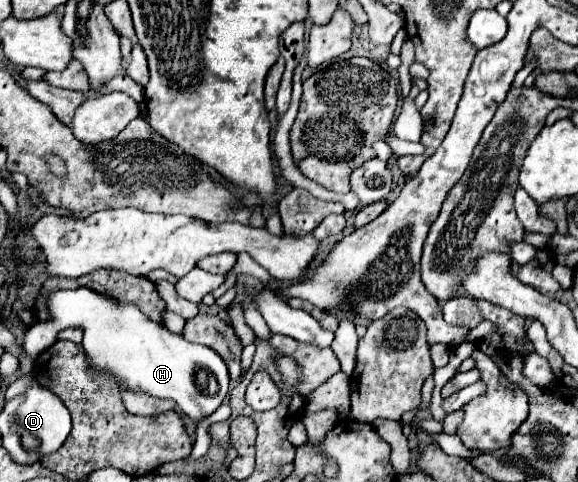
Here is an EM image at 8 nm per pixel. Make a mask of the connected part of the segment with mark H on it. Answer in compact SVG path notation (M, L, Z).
M91 289L55 291L47 297L47 301L49 301L49 313L51 313L49 321L37 321L35 325L31 325L23 337L23 343L21 343L23 351L31 359L35 359L47 347L51 347L57 341L59 331L63 331L67 327L83 327L83 331L85 331L83 349L85 349L87 361L95 373L111 373L119 385L125 383L127 387L141 389L149 395L155 395L161 399L173 399L181 407L181 411L195 423L201 423L209 415L213 415L217 411L217 407L223 403L223 399L227 397L229 373L227 373L221 357L217 357L217 353L213 353L211 349L205 349L203 345L193 345L193 343L185 341L183 337L169 333L167 327L149 321L149 317L145 317L135 305L121 307L117 301L111 301L109 297L101 297L101 295L93 293Z

